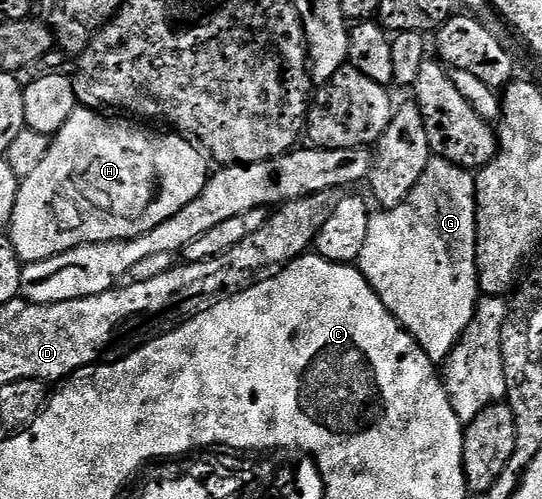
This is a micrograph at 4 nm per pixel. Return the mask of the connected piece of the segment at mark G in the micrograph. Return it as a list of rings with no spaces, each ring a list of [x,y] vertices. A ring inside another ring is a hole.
[[[434,159],[431,160],[430,164],[427,165],[426,170],[421,173],[417,183],[414,185],[414,188],[410,190],[410,193],[407,194],[405,201],[398,202],[397,205],[387,208],[385,211],[378,211],[382,213],[378,213],[375,215],[374,218],[371,219],[370,222],[366,225],[366,234],[361,234],[360,237],[360,244],[357,246],[356,249],[356,257],[358,253],[358,263],[356,263],[356,269],[360,274],[363,281],[366,282],[367,285],[373,290],[375,297],[378,298],[379,301],[382,302],[382,305],[388,312],[390,312],[391,316],[394,317],[395,321],[398,322],[399,325],[402,326],[403,329],[406,330],[407,333],[411,333],[414,336],[414,342],[424,350],[427,355],[429,355],[431,361],[435,363],[442,363],[445,362],[446,358],[450,356],[450,353],[453,351],[455,345],[458,344],[458,340],[462,337],[462,332],[465,331],[468,326],[470,325],[470,321],[474,317],[474,310],[478,308],[478,303],[480,300],[480,290],[478,287],[478,204],[474,202],[474,179],[475,174],[473,172],[461,169],[458,165],[453,165],[450,161],[444,161],[441,159]]]

